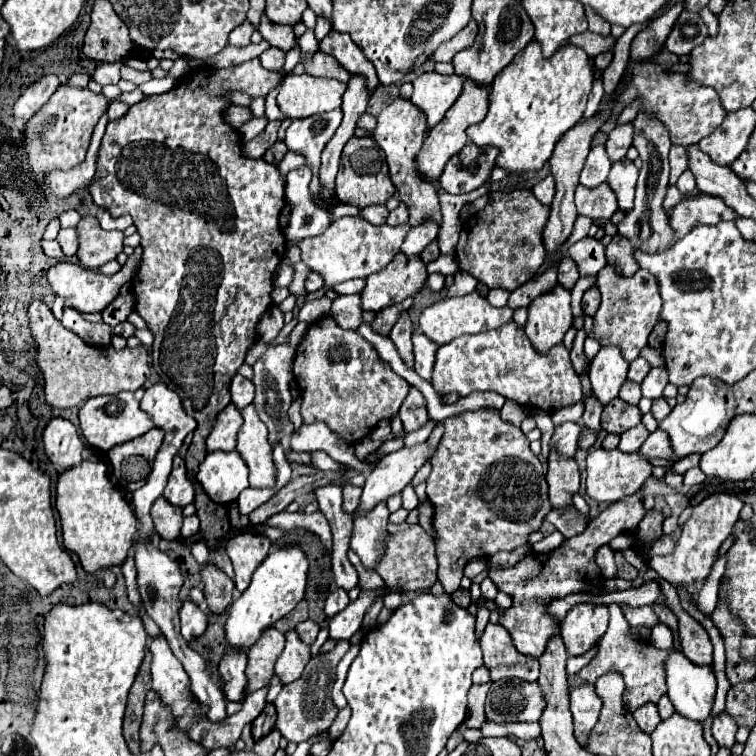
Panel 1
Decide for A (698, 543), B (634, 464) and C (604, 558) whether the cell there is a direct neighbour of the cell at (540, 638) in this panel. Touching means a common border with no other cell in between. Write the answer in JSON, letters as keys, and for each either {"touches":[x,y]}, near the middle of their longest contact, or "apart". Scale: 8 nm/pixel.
{"A":"apart","B":{"touches":[622,498]},"C":{"touches":[596,561]}}

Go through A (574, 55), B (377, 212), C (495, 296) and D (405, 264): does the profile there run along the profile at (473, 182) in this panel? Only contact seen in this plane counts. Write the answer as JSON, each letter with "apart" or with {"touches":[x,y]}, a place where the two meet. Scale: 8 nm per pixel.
{"A":{"touches":[487,145]},"B":"apart","C":"apart","D":"apart"}

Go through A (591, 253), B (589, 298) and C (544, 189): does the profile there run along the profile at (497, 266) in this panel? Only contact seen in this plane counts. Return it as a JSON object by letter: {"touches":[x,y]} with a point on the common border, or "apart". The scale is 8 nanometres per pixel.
{"A":"apart","B":"apart","C":{"touches":[538,199]}}

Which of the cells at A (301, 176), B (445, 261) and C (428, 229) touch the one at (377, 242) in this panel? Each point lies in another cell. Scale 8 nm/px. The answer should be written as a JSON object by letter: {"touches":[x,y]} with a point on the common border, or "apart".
{"A":{"touches":[321,232]},"B":"apart","C":{"touches":[404,238]}}

